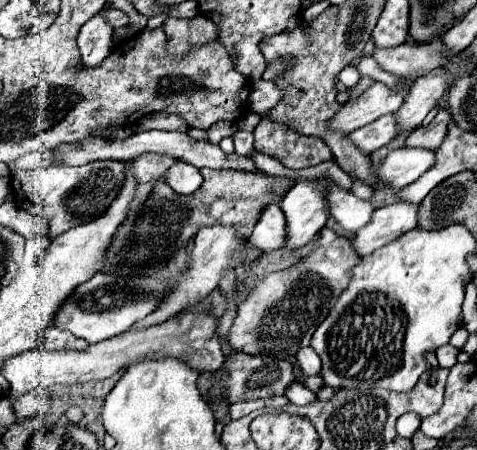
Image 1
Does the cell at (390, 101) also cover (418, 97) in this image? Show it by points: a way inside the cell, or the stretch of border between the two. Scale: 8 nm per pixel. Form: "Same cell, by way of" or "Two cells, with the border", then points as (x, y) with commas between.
Two cells, with the border (395, 114), (408, 96), (414, 80)

